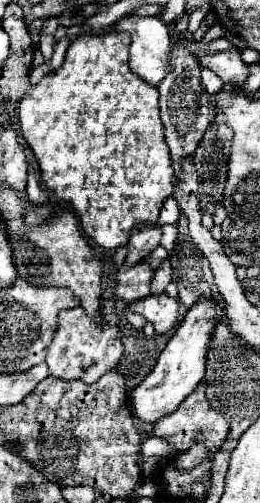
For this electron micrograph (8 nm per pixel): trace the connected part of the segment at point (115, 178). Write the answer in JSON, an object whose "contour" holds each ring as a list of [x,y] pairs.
{"contour":[[[85,33],[85,35],[79,35],[75,41],[71,41],[69,49],[67,49],[67,57],[65,57],[65,63],[61,69],[57,71],[51,71],[47,73],[37,85],[33,85],[33,89],[27,93],[25,99],[19,101],[19,121],[21,121],[21,131],[23,131],[23,137],[27,141],[27,145],[33,149],[37,161],[39,161],[39,167],[41,167],[41,179],[43,183],[47,185],[47,189],[51,189],[59,199],[67,201],[79,221],[81,221],[81,227],[83,231],[101,247],[105,249],[117,249],[122,247],[129,241],[129,235],[131,231],[141,225],[141,223],[157,223],[159,219],[159,209],[163,205],[163,201],[167,197],[171,197],[173,193],[173,167],[171,167],[171,155],[169,155],[169,147],[165,143],[165,137],[163,137],[163,123],[159,119],[159,91],[145,83],[139,75],[135,75],[131,69],[129,69],[129,35],[127,33],[105,33],[105,35],[91,35],[91,33]]]}

